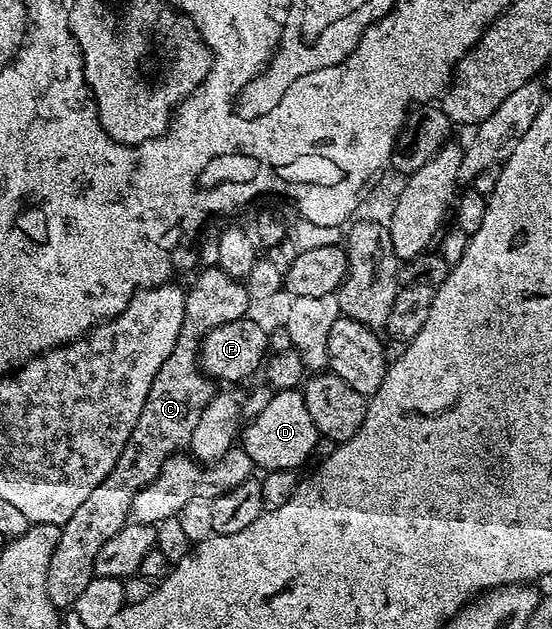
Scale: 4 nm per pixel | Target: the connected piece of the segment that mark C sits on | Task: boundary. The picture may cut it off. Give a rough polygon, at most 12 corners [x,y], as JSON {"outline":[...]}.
{"outline":[[218,265],[186,288],[177,343],[105,481],[60,526],[45,581],[74,608],[135,494],[217,394],[199,342],[246,316]]}

